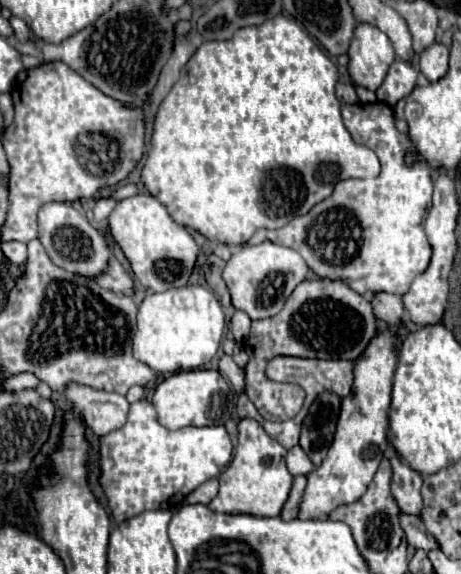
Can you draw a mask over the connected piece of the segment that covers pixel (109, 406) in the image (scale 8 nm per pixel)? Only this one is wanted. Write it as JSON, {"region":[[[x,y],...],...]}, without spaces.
{"region":[[[71,382],[65,388],[65,396],[73,404],[73,408],[83,414],[85,424],[97,436],[105,436],[113,430],[119,430],[127,420],[129,402],[121,394],[101,392]]]}

